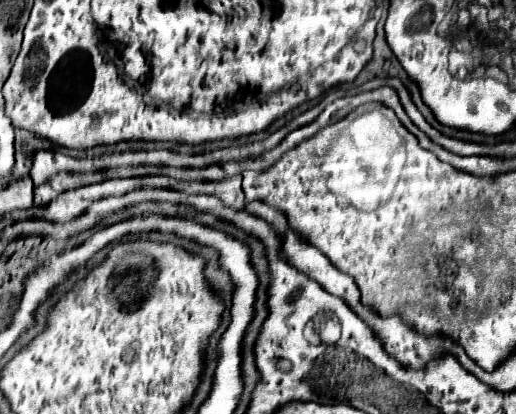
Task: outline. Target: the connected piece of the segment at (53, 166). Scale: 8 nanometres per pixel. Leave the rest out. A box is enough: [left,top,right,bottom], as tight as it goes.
[30,150,66,184]

